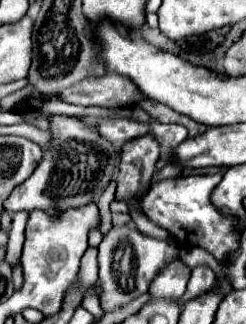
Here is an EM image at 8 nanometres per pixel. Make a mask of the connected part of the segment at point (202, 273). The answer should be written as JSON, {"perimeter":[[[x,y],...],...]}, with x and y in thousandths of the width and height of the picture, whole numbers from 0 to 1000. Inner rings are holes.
{"perimeter":[[[805,821],[780,833],[772,846],[772,870],[764,870],[764,895],[748,901],[748,920],[732,920],[732,944],[748,944],[764,926],[789,926],[797,914],[837,907],[846,895],[870,895],[886,877],[878,846],[846,827],[846,821]]]}

